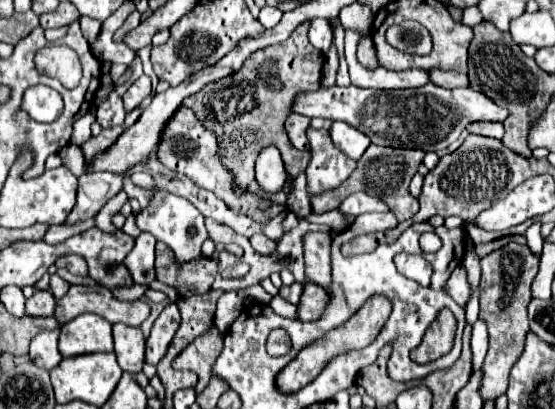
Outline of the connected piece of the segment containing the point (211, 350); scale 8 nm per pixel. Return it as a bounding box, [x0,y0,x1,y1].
[173,326,223,392]

